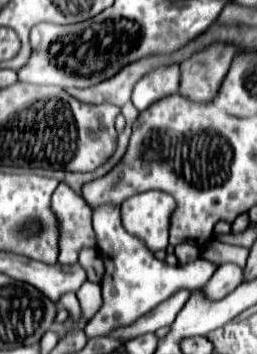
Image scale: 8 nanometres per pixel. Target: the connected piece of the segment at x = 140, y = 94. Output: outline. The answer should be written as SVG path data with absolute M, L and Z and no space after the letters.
M173 63L169 67L153 69L147 73L147 77L141 77L141 81L137 81L137 85L133 87L131 101L139 111L143 111L151 103L177 93L177 89L179 89L179 65Z

